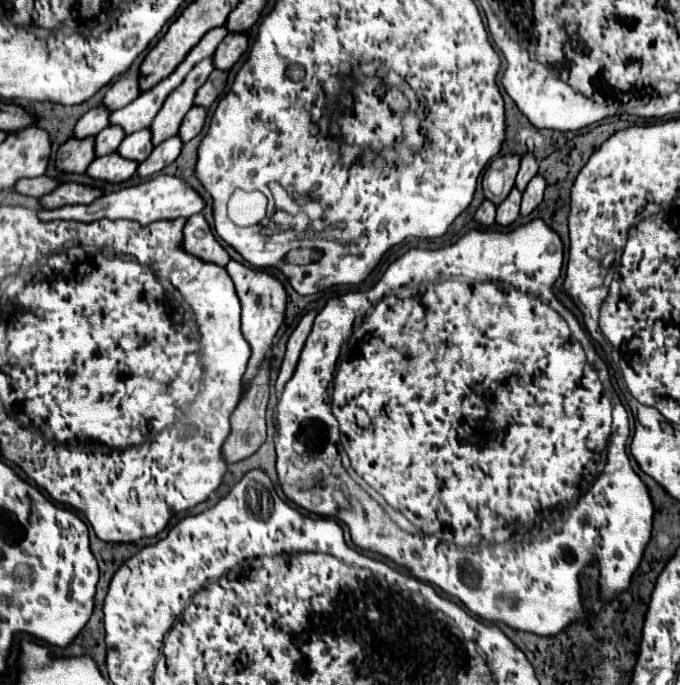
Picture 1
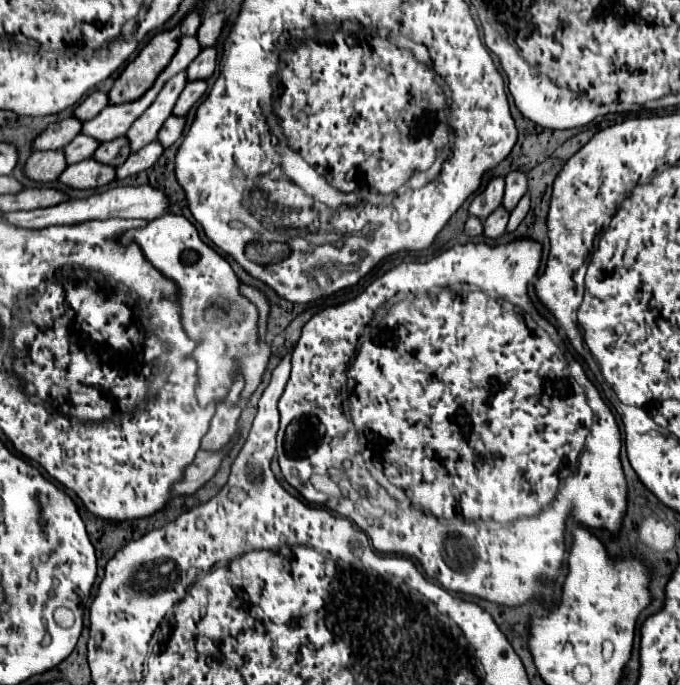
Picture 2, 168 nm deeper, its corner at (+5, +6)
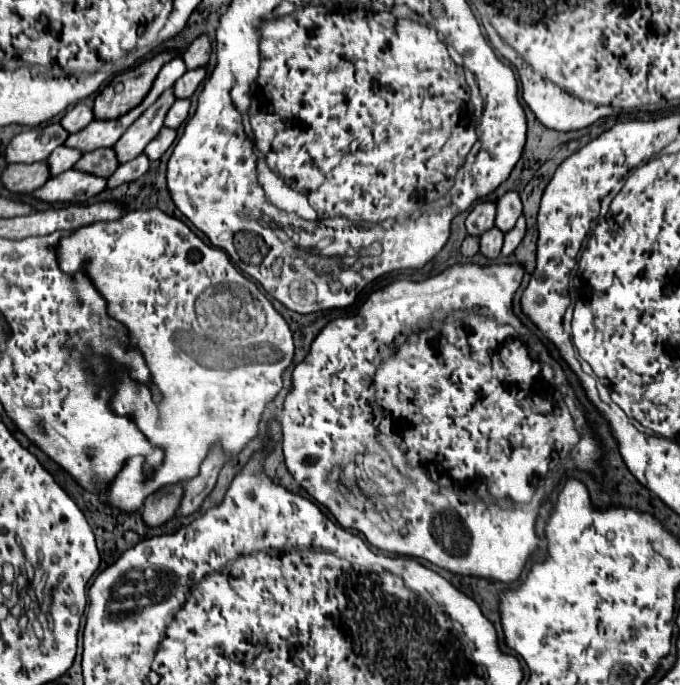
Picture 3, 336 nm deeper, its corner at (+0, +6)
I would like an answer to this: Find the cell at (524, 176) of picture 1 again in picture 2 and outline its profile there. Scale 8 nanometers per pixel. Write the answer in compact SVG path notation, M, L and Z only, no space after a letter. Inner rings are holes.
M511 172L505 178L505 196L503 196L503 208L507 212L511 212L517 202L523 198L523 194L527 192L527 176L523 172Z

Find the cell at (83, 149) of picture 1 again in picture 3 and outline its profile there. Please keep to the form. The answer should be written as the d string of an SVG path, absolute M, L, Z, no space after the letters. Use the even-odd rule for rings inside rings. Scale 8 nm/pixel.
M48 162L10 164L2 174L4 186L12 192L34 192L50 180Z

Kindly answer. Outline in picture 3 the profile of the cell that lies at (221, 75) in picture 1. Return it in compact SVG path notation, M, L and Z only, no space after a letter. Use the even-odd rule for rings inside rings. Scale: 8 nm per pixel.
M188 98L176 100L174 106L170 108L170 114L168 114L166 120L164 120L164 126L178 128L178 126L188 118L188 112L190 112L190 100L188 100Z

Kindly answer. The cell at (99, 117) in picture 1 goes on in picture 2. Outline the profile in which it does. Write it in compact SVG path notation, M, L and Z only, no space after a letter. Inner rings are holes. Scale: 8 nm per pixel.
M65 118L61 122L49 124L43 134L39 134L33 144L31 150L59 150L65 148L65 144L69 144L81 130L81 122L77 118Z

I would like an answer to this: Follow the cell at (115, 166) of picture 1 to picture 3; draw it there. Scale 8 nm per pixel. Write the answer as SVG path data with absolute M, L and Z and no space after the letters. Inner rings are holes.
M76 168L66 170L60 176L50 178L40 190L34 192L36 198L46 202L86 202L88 198L100 194L106 188L106 178L98 178L90 172L80 172Z

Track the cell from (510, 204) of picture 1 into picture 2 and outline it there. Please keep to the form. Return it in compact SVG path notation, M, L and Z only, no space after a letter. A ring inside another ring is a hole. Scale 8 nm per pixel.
M497 210L493 212L487 220L483 220L483 228L485 228L485 236L487 238L499 238L503 232L505 232L505 226L507 226L507 220L509 220L509 214L507 210Z

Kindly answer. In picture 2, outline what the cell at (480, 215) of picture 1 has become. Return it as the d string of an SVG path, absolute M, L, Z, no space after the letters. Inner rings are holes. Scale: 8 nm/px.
M469 216L469 220L465 222L465 234L467 236L481 236L483 234L483 222L479 218Z

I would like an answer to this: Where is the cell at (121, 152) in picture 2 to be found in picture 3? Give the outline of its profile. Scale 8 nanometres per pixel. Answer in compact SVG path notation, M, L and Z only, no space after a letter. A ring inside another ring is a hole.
M98 148L94 152L86 152L84 158L80 158L80 162L76 162L74 168L108 178L110 174L114 174L114 170L118 166L120 166L120 162L114 154L114 148Z

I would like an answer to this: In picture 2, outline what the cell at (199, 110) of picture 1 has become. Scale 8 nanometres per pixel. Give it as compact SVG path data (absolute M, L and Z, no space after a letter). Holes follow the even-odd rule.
M169 116L169 118L165 120L165 124L161 126L159 134L157 134L157 142L159 142L163 148L169 148L177 138L181 138L183 126L185 126L185 118Z

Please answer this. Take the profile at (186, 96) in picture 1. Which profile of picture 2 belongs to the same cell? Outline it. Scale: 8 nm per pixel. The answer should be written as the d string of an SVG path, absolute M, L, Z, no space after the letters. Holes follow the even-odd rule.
M185 72L173 76L165 86L163 90L159 92L159 96L155 98L155 102L145 110L145 114L141 114L133 126L129 128L129 132L125 134L129 138L129 148L131 152L137 152L141 150L143 146L151 144L157 140L157 130L163 126L165 118L171 116L171 110L181 94L181 90L185 88L187 84L187 78L185 78Z

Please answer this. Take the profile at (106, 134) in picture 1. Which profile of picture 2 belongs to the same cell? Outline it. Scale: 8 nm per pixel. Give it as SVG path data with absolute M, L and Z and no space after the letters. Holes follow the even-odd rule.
M79 134L77 138L73 138L73 142L69 142L69 144L63 148L67 166L91 158L91 156L93 156L93 150L95 150L97 146L99 146L99 144L93 142L93 138L85 138L83 134Z

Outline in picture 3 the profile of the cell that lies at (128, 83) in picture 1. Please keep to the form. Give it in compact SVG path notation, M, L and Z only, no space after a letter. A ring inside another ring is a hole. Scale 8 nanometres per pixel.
M80 102L80 104L76 104L72 110L68 110L68 112L64 114L64 118L60 120L60 124L62 124L68 132L78 132L78 130L86 128L92 120L94 120L92 106Z

